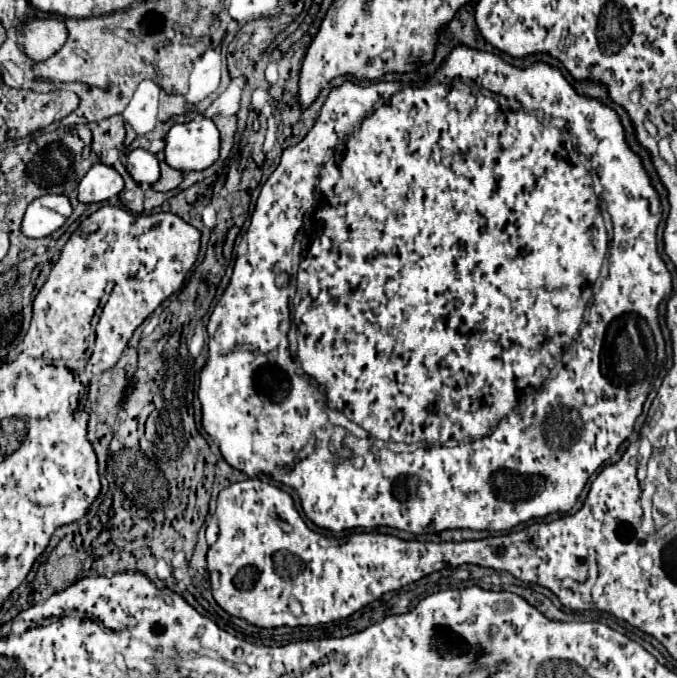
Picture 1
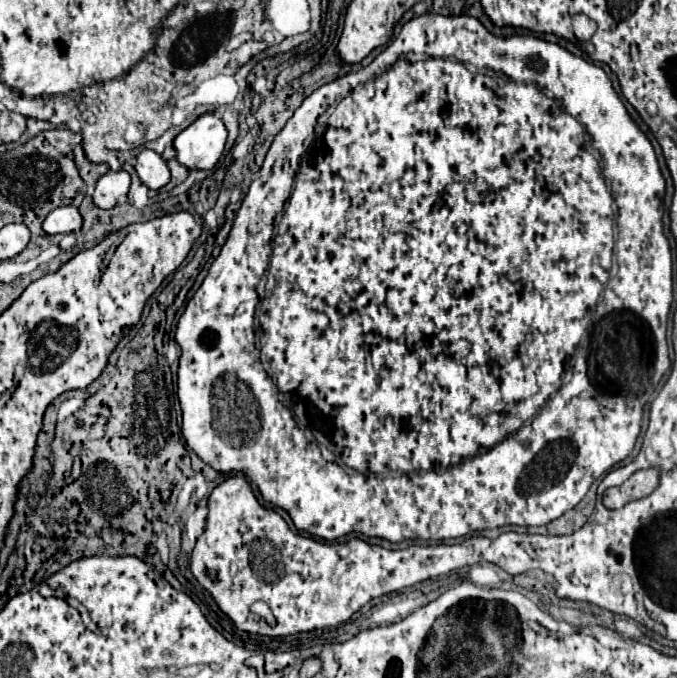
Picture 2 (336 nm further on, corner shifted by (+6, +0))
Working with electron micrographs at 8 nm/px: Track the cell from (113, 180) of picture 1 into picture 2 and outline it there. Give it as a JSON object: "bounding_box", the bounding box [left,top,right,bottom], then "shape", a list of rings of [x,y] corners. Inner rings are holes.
{"bounding_box":[94,171,130,209],"shape":[[[108,171],[100,177],[94,189],[94,203],[100,209],[112,209],[130,189],[130,175],[126,171]]]}

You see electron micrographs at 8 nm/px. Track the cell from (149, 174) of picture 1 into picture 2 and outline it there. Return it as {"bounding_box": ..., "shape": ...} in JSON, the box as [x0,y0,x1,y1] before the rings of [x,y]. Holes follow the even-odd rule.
{"bounding_box":[136,149,170,191],"shape":[[[142,149],[140,155],[136,157],[136,173],[138,173],[140,181],[148,189],[154,189],[154,191],[162,189],[170,181],[170,169],[168,169],[166,161],[150,149]]]}

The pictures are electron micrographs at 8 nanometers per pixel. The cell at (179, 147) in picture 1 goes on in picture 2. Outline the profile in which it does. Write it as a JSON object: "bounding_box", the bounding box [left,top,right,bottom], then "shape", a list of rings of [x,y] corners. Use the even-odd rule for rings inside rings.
{"bounding_box":[176,113,228,169],"shape":[[[214,113],[200,115],[176,139],[176,159],[188,169],[212,169],[224,153],[228,131]]]}

